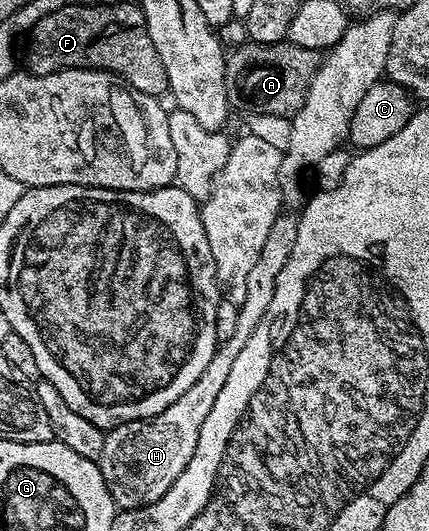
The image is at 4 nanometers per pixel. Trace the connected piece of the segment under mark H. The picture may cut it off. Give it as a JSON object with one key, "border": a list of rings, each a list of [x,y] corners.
{"border":[[[282,212],[280,217],[271,223],[271,231],[263,242],[263,251],[259,251],[259,260],[252,265],[247,274],[247,295],[243,303],[237,306],[238,319],[231,339],[218,344],[211,355],[211,363],[203,367],[203,375],[164,409],[159,415],[146,417],[143,421],[129,421],[126,425],[115,425],[105,434],[103,455],[99,462],[101,474],[113,496],[113,503],[118,510],[138,509],[144,505],[155,503],[167,495],[167,491],[183,475],[183,467],[191,463],[191,455],[195,455],[195,447],[199,439],[199,431],[203,427],[203,419],[211,415],[211,407],[215,399],[219,399],[219,391],[223,391],[227,383],[227,375],[231,371],[231,363],[235,363],[235,355],[243,351],[247,339],[251,339],[251,331],[259,327],[271,299],[275,299],[275,283],[279,271],[287,267],[287,259],[291,259],[291,251],[295,247],[297,234],[297,217],[292,212]]]}

